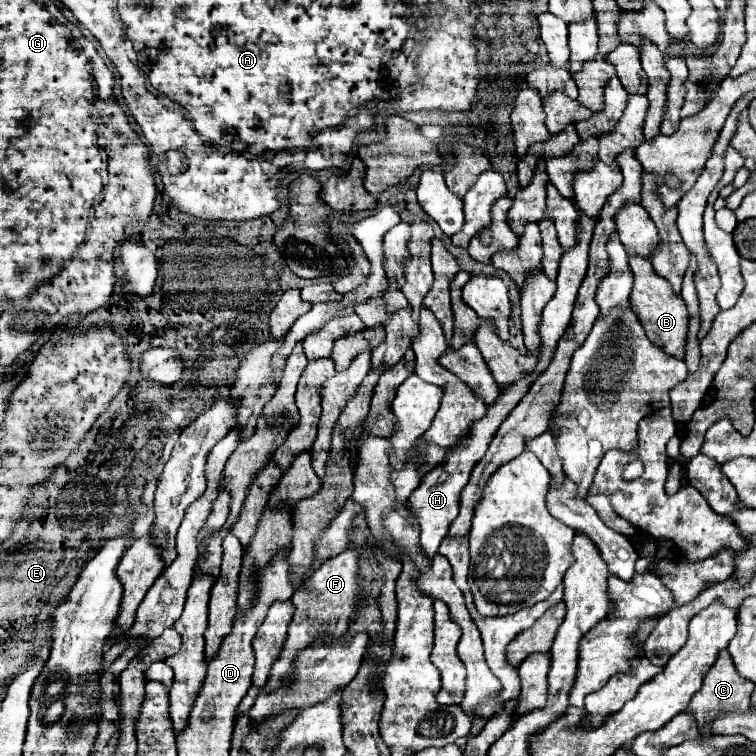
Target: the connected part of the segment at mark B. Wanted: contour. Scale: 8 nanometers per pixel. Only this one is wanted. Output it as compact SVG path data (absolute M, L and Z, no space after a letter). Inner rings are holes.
M629 253L629 267L633 271L633 291L631 291L631 309L639 317L641 325L645 327L645 333L651 343L661 347L665 353L683 359L683 347L685 347L685 335L687 335L687 309L679 295L671 291L671 285L659 277L653 271L653 265L647 257L631 255Z

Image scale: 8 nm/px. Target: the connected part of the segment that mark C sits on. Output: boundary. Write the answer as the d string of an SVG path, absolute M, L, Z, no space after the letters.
M723 649L723 651L719 651L715 665L703 677L703 687L693 695L687 711L697 715L697 723L709 723L709 719L713 719L713 715L719 715L721 711L747 711L753 689L755 689L753 681L743 679L737 673L737 669L733 667L731 655Z

